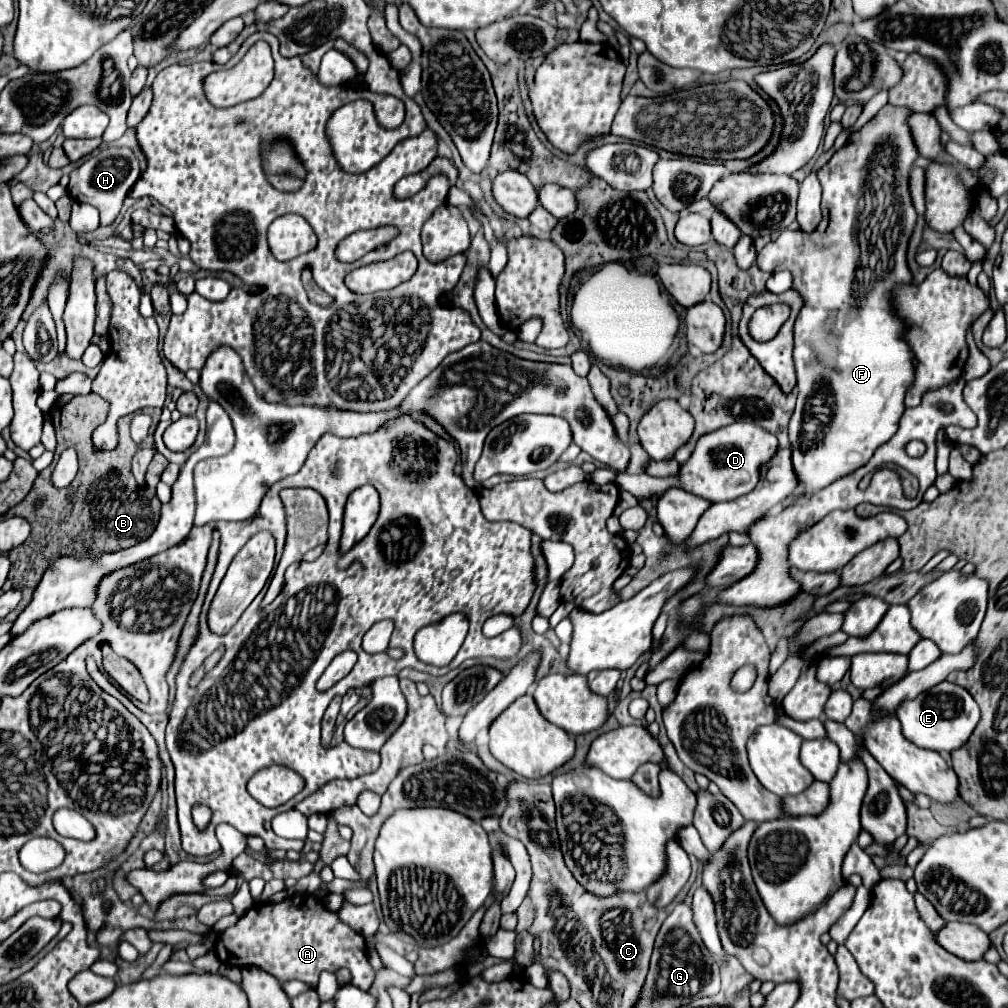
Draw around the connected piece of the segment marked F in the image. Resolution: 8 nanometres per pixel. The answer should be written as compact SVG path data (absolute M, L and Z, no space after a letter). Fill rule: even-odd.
M885 105L863 129L853 133L847 145L819 169L819 181L823 187L823 219L819 227L811 233L801 229L783 229L777 239L769 241L757 253L757 267L761 271L791 271L795 277L793 289L807 299L807 305L801 309L795 321L793 357L797 367L799 395L795 413L789 421L791 461L799 481L799 495L811 495L839 477L863 467L875 449L895 435L899 419L905 411L903 397L907 385L911 385L911 377L915 375L915 357L911 357L911 351L903 341L903 323L891 309L889 293L895 283L911 283L905 251L917 221L917 213L907 193L907 173L919 153L905 123L909 115L909 109ZM871 231L881 237L889 235L883 237L887 239L887 245L879 247L879 243L869 243L869 237L873 235ZM859 269L865 271L863 281L857 277ZM819 391L823 391L827 401L811 403L811 399L819 397Z

